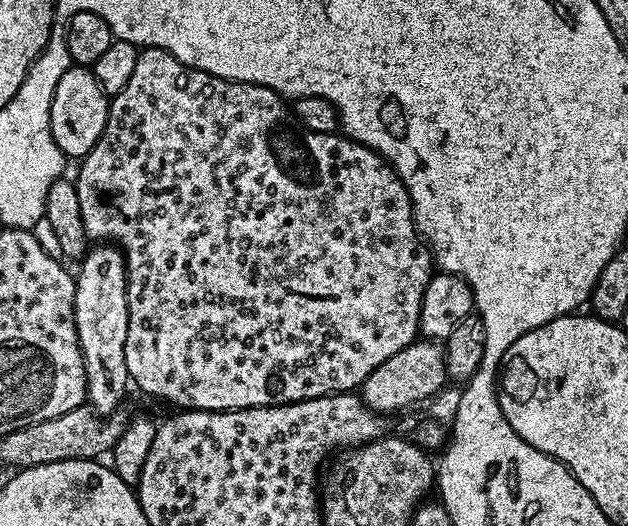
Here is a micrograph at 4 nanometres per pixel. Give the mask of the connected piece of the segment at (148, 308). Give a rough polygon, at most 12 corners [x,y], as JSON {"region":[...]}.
{"region":[[145,47],[79,160],[129,380],[352,393],[434,260],[392,164]]}

